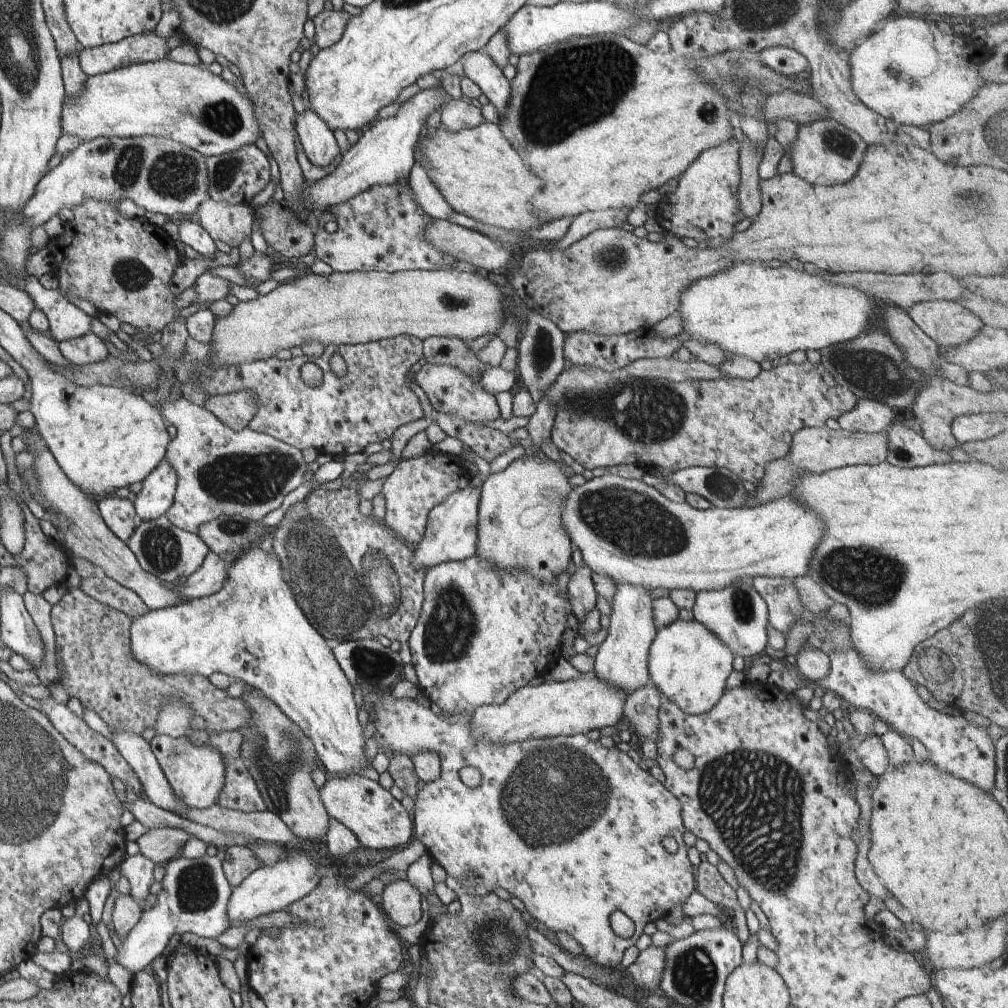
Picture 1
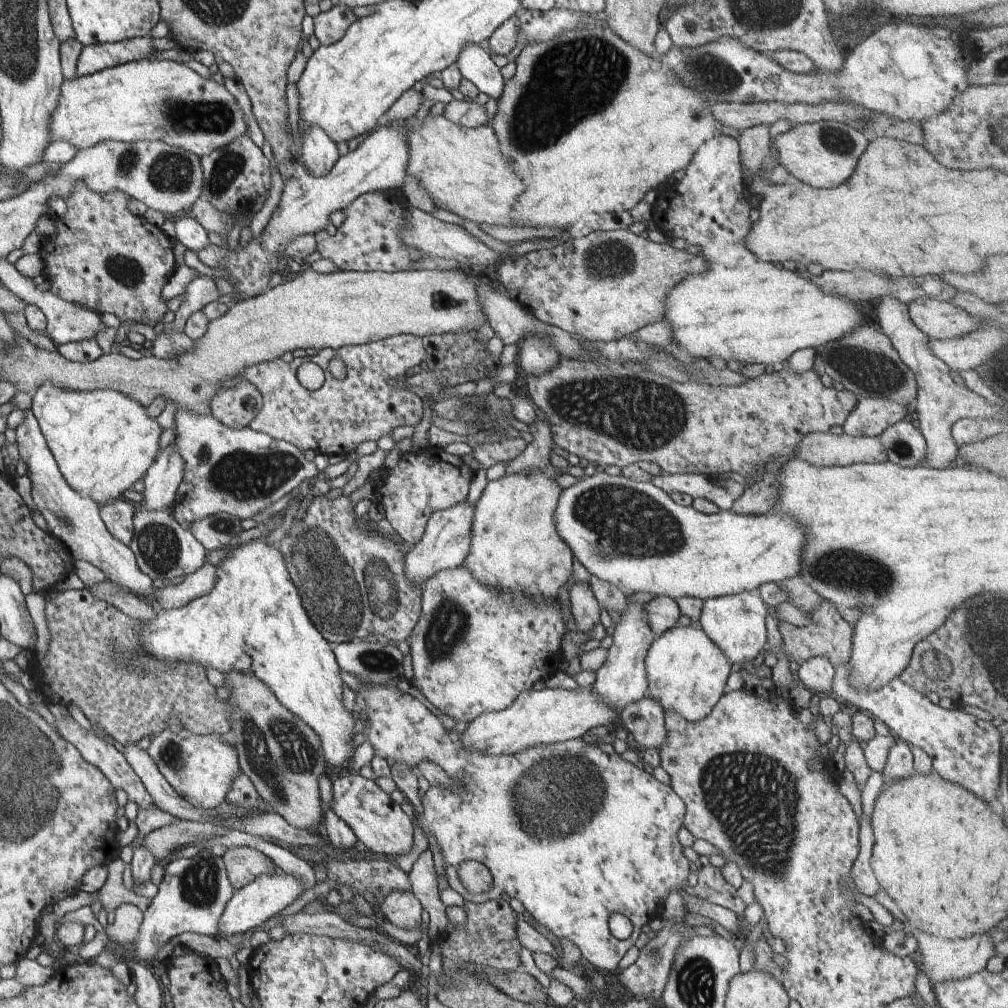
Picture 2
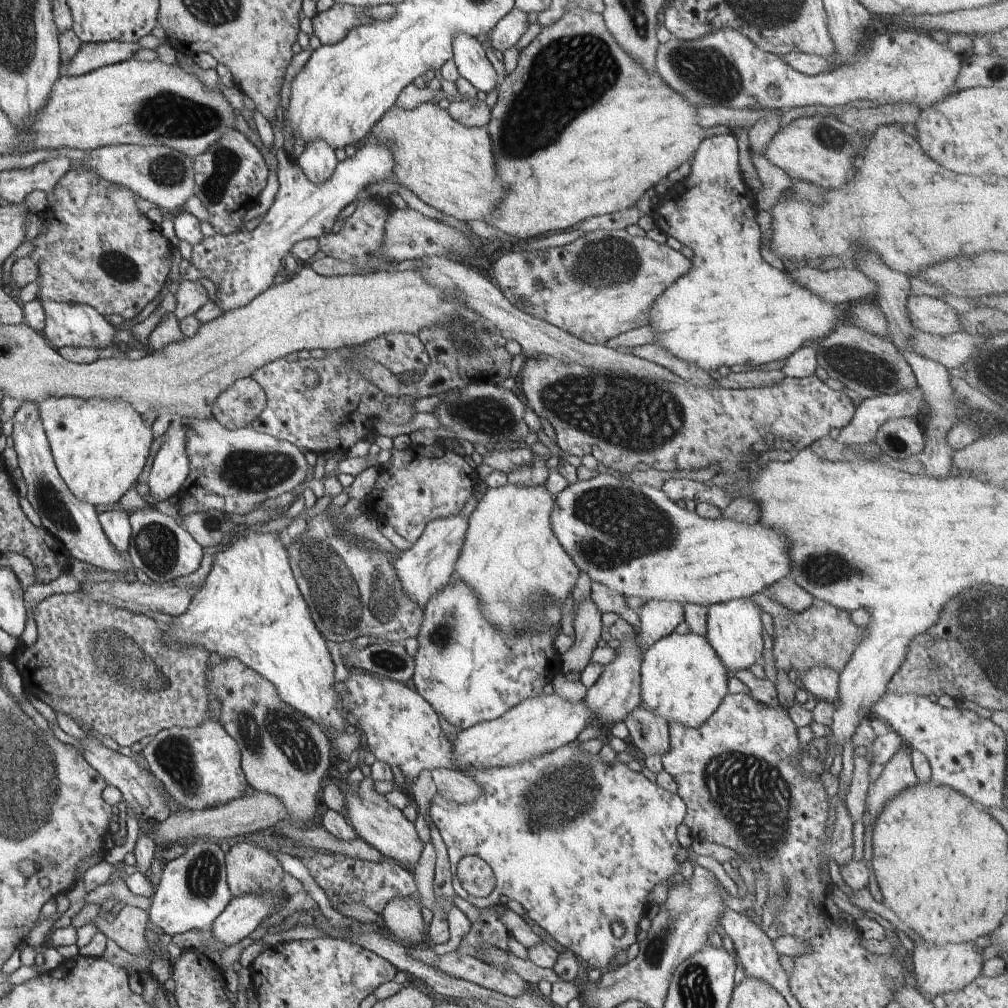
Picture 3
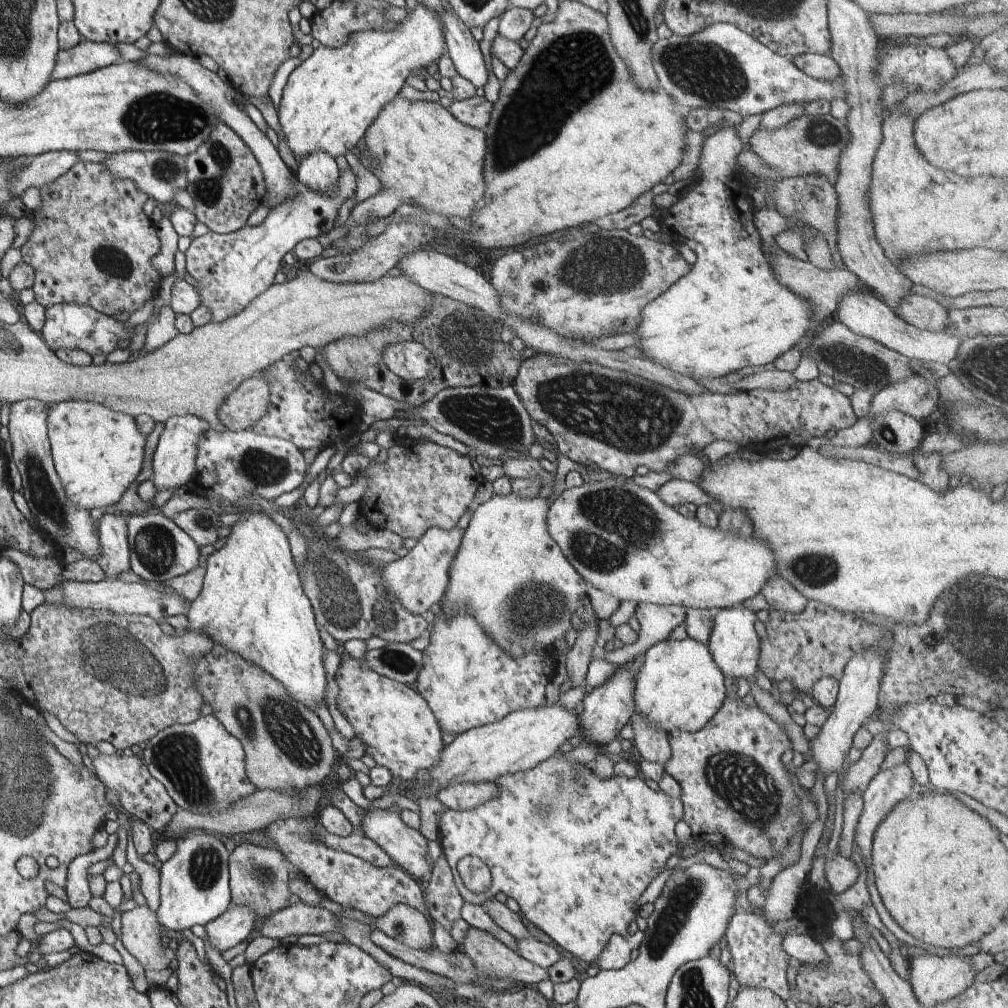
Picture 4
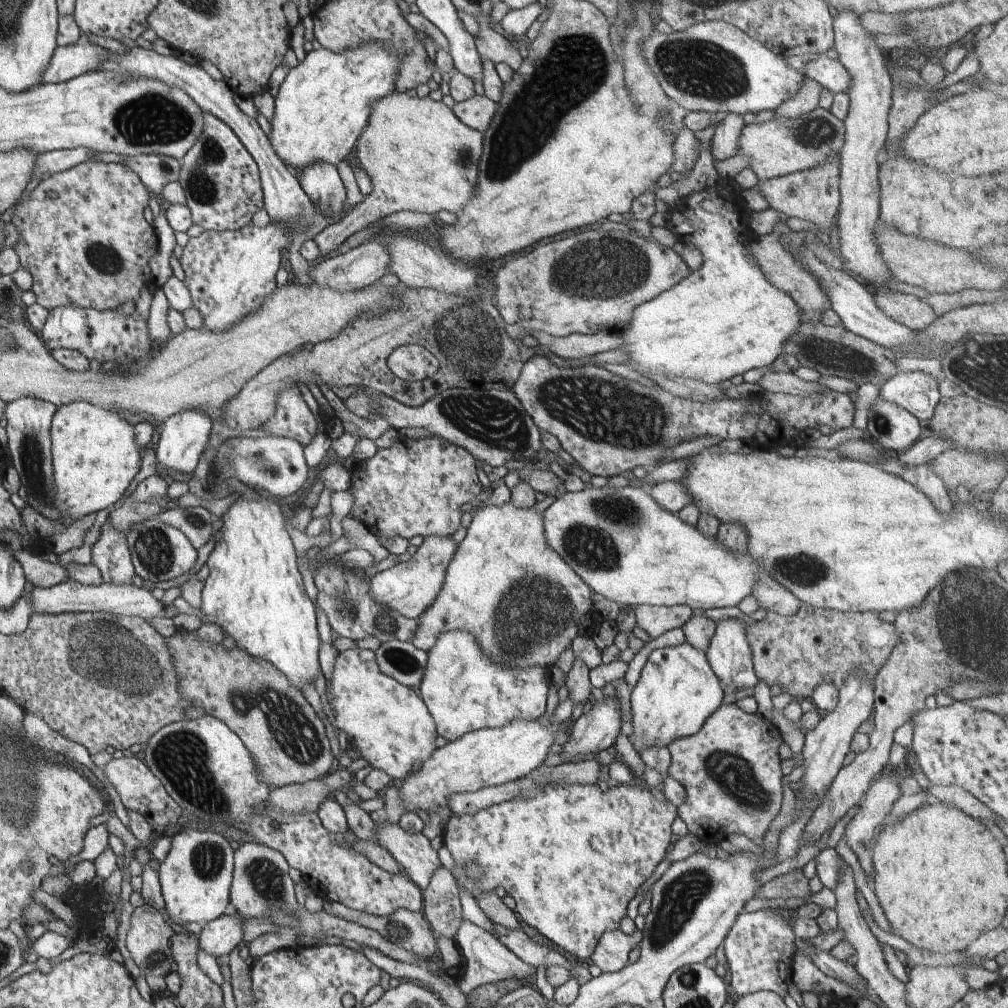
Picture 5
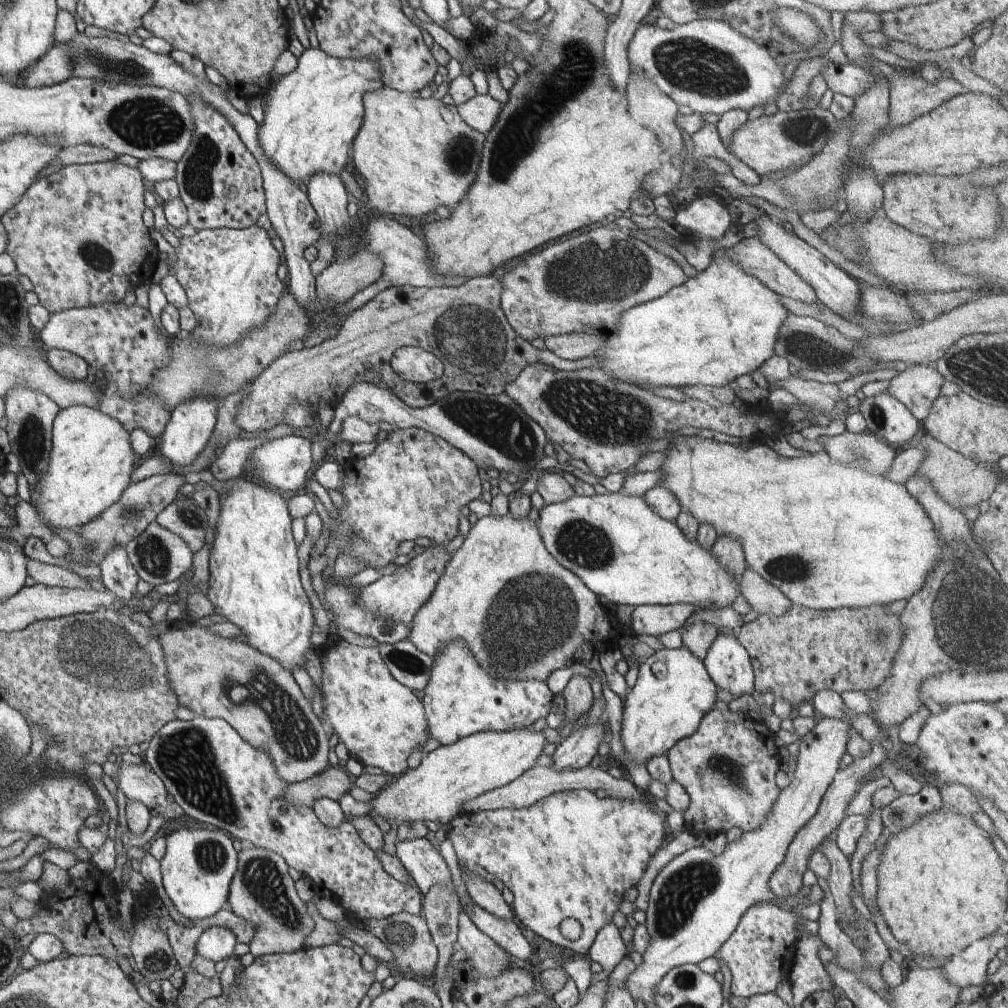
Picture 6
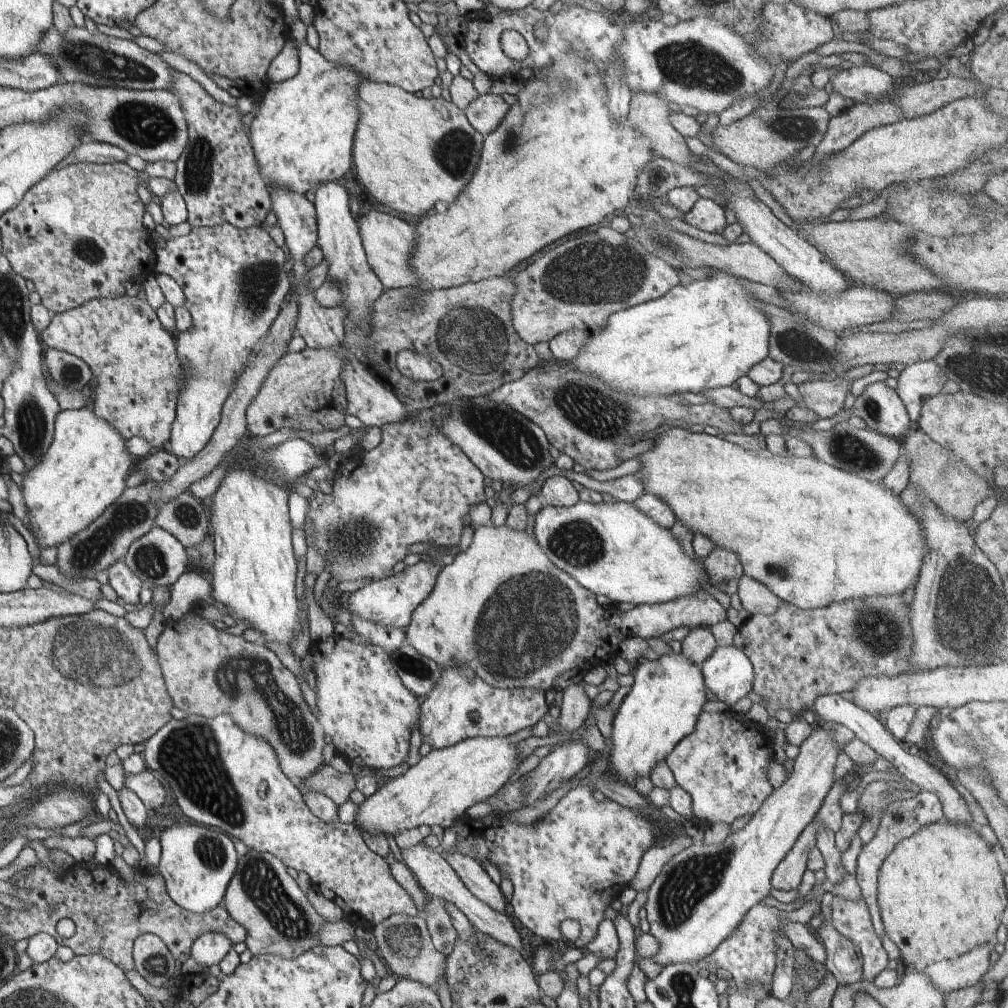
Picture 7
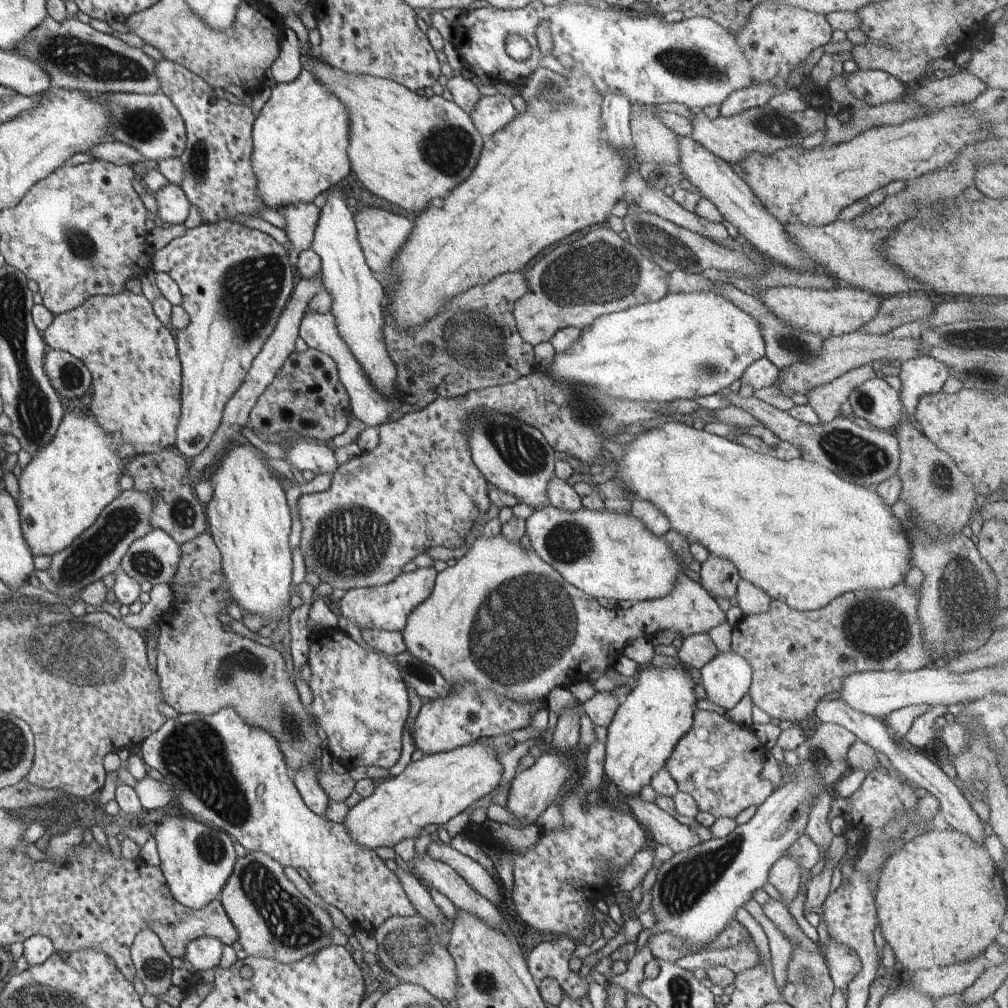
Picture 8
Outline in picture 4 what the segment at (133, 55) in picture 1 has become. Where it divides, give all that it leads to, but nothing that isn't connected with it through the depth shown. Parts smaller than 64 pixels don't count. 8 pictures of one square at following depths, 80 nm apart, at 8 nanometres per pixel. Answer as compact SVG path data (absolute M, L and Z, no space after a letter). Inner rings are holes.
M82 41L70 50L62 50L57 58L53 80L75 78L94 70L118 64L121 54L115 43Z

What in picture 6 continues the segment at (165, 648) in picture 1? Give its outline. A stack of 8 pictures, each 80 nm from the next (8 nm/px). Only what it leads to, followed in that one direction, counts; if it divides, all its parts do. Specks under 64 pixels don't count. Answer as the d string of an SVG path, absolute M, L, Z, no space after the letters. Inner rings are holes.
M239 476L230 482L230 490L219 496L219 503L215 540L209 558L208 600L215 607L215 613L217 610L223 614L240 632L248 636L251 647L279 660L289 671L294 666L303 667L306 653L312 649L314 616L301 583L300 560L290 530L292 518L287 507L287 497Z

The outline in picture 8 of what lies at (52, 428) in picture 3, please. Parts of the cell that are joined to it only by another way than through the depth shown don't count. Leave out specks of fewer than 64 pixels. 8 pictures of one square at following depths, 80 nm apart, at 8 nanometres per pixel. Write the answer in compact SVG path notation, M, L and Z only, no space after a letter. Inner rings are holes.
M71 411L61 420L60 429L48 446L38 451L22 470L19 478L20 496L17 507L21 508L23 536L34 556L48 555L70 548L77 536L94 526L98 515L120 495L118 478L124 470L124 462L117 452L113 438L95 420L94 415L74 416Z

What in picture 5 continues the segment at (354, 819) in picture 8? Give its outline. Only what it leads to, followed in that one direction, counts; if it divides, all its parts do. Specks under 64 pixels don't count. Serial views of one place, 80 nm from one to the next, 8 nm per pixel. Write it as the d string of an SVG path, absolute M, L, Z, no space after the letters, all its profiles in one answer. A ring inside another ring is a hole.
M512 720L502 728L482 728L452 740L442 748L437 748L422 764L418 772L410 772L404 778L398 794L409 812L436 810L449 807L450 796L458 792L476 792L486 786L501 786L526 777L544 761L550 748L556 742L558 733L564 730L564 722L541 725L534 720Z

